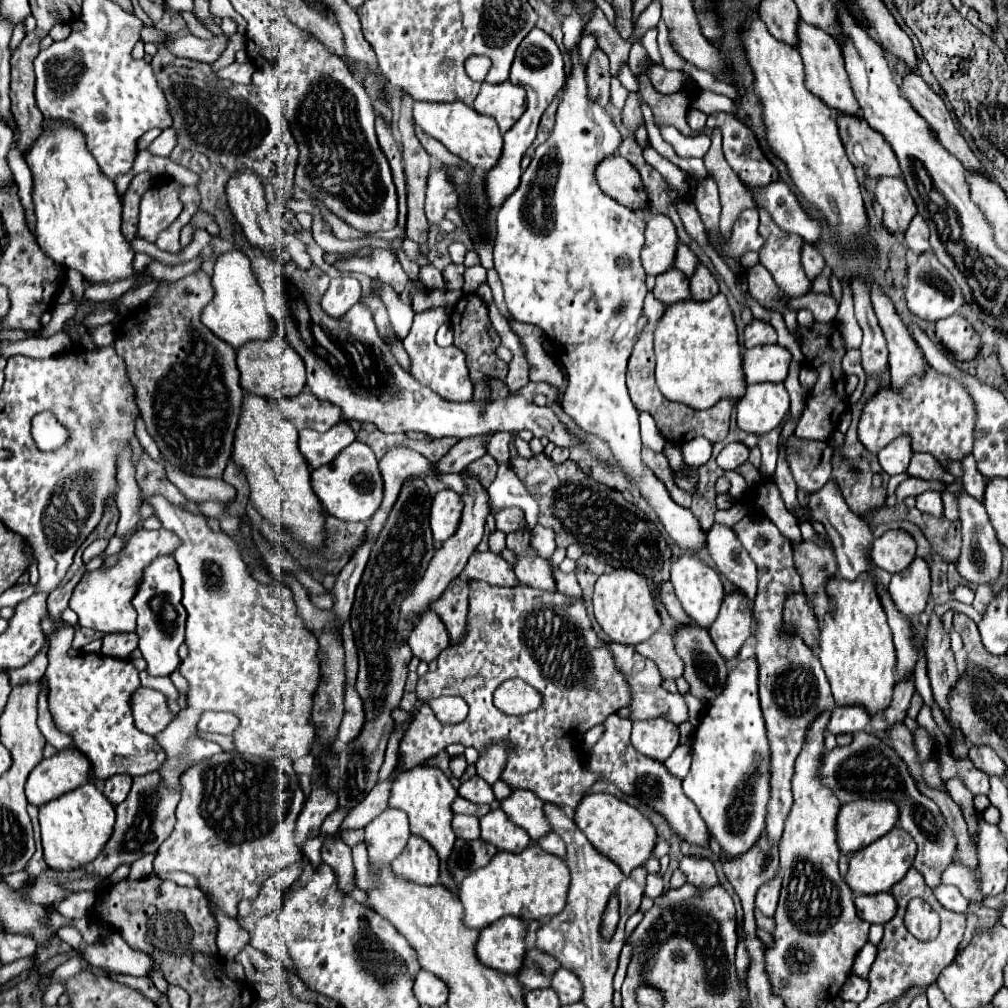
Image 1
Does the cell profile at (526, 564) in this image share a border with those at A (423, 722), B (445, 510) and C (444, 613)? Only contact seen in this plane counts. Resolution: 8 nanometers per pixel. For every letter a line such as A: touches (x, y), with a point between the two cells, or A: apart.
A: touches (537, 588)
B: apart
C: apart

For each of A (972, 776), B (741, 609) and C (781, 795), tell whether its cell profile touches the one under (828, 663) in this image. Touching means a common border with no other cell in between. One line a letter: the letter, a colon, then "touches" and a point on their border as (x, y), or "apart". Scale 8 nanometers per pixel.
A: apart
B: apart
C: touches (827, 679)

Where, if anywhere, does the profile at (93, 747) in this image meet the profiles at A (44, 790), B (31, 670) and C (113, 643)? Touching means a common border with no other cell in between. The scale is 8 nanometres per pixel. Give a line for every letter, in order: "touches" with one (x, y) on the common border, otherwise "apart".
A: touches (87, 759)
B: touches (47, 659)
C: touches (113, 656)

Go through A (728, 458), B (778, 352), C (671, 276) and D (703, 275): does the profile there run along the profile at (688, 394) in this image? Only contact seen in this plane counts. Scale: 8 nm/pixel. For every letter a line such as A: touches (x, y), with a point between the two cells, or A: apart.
A: apart
B: touches (743, 369)
C: touches (678, 302)
D: touches (704, 300)

